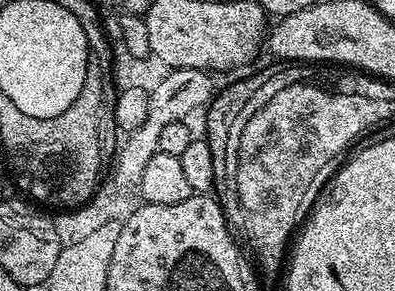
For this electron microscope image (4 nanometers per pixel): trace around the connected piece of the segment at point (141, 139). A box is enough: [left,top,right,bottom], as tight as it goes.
[115,69,217,188]

